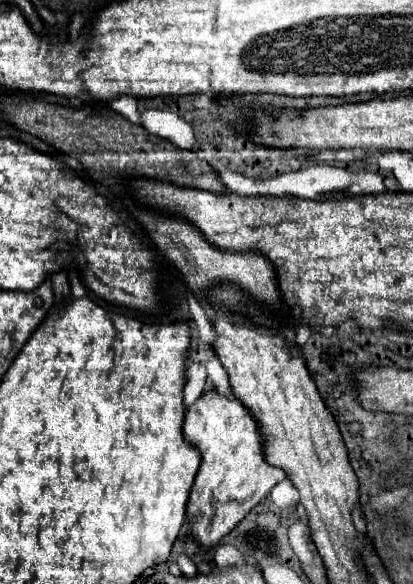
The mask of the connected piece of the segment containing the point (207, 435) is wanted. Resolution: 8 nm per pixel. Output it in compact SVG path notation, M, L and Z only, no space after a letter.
M215 390L203 394L187 410L183 436L201 454L201 466L187 500L189 532L197 544L213 548L285 478L285 472L265 462L259 428L249 410L237 398L227 400Z

